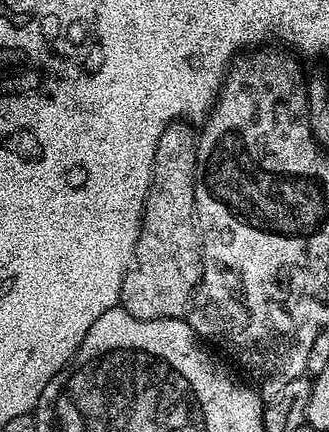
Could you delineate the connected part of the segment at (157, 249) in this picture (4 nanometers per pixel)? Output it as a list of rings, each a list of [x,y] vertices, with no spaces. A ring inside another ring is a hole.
[[[188,121],[172,122],[159,136],[159,144],[153,161],[153,179],[149,182],[149,194],[145,198],[145,211],[141,213],[141,231],[135,244],[133,263],[121,285],[120,305],[131,316],[143,320],[160,318],[185,318],[193,300],[193,291],[201,283],[201,240],[197,229],[197,140],[195,130]]]

